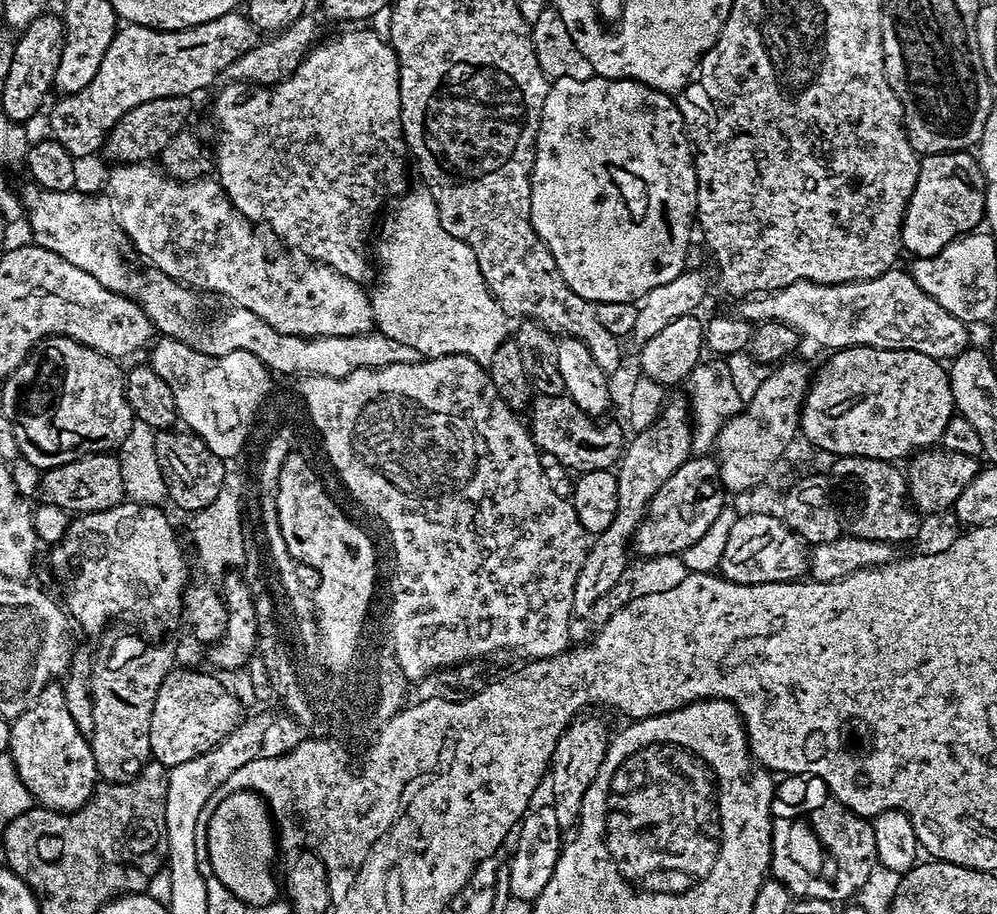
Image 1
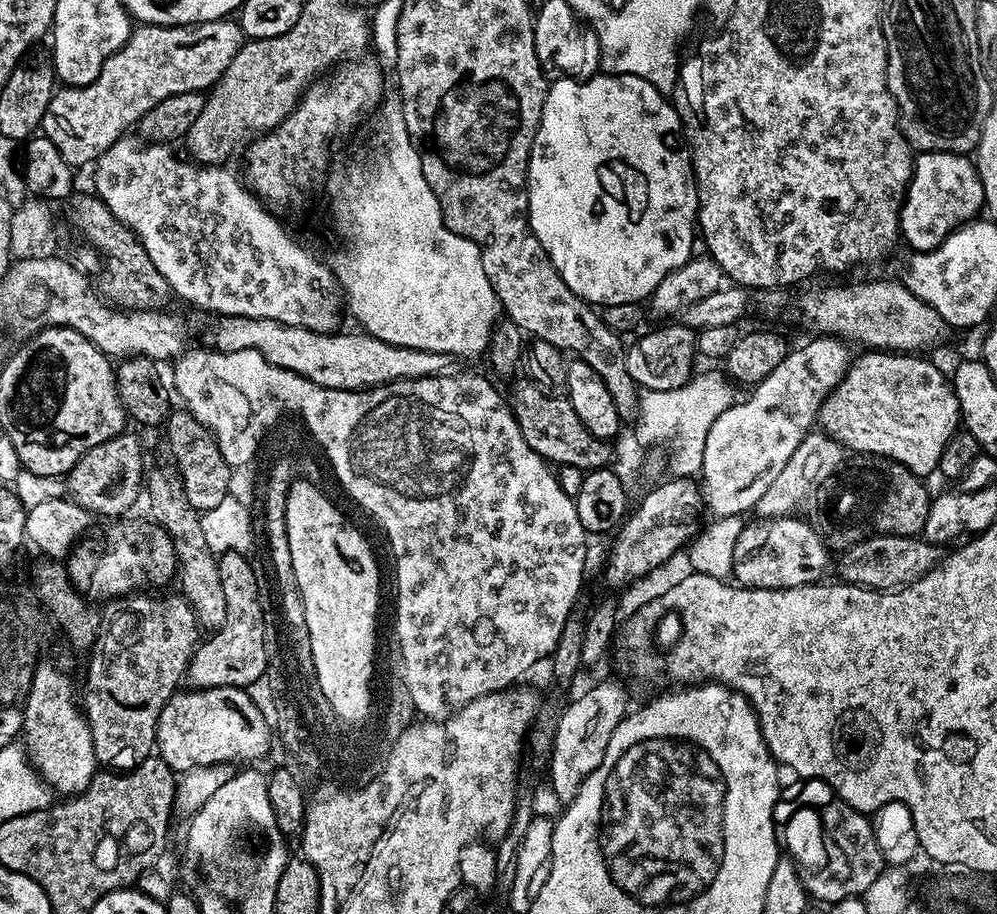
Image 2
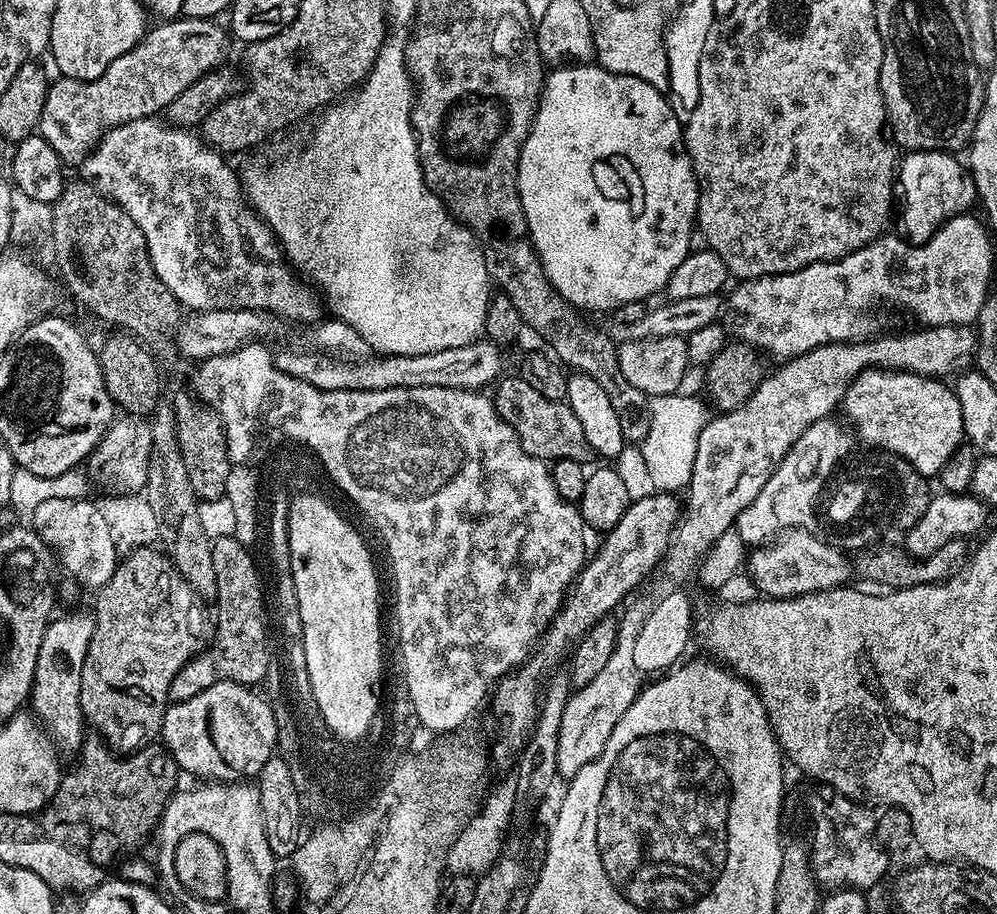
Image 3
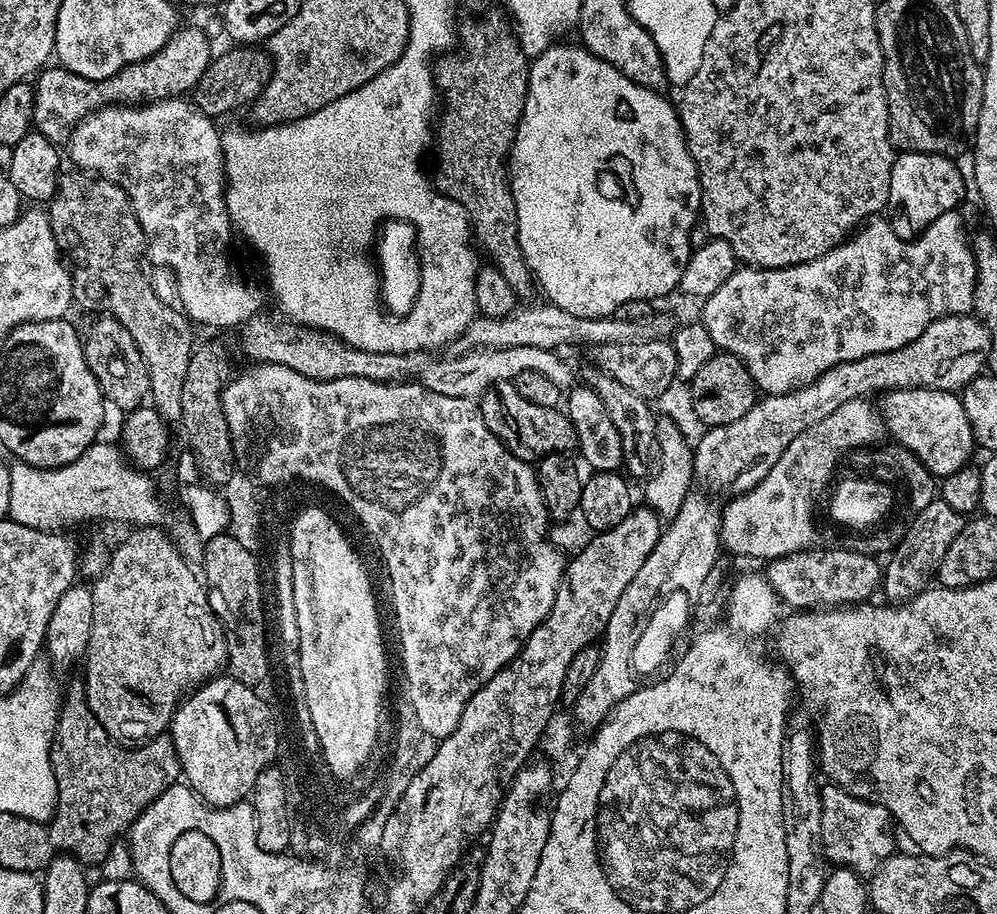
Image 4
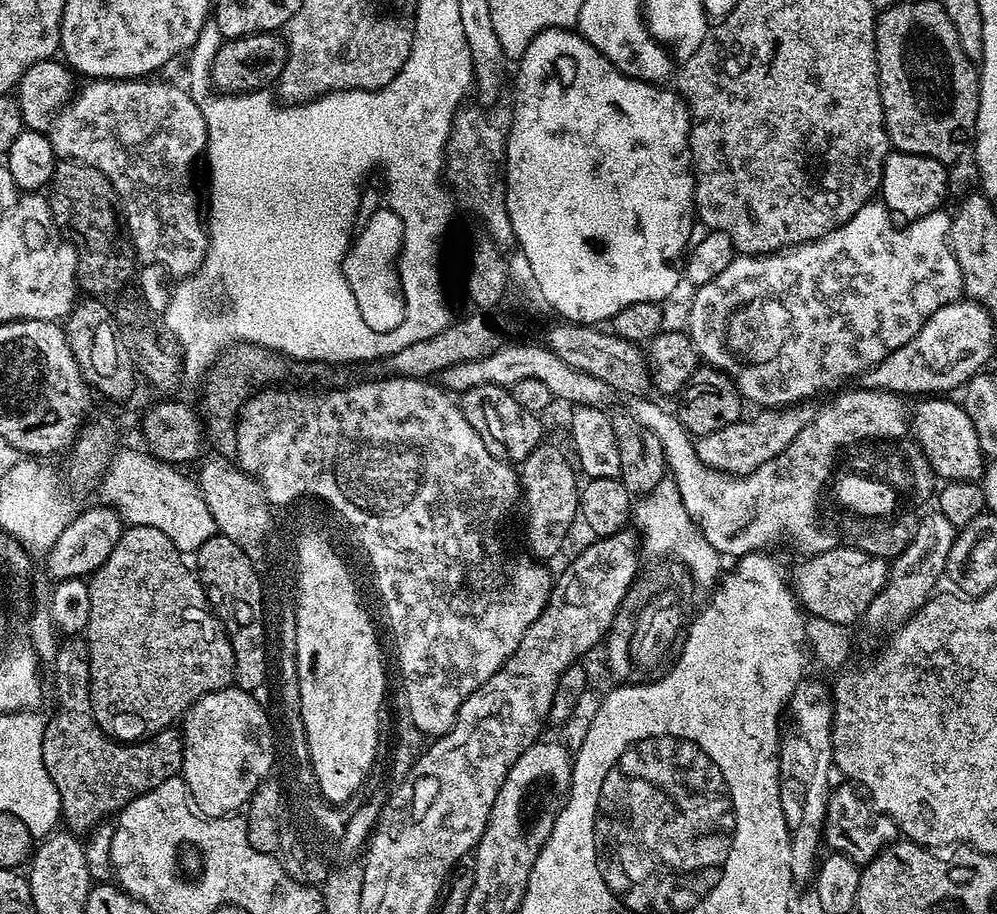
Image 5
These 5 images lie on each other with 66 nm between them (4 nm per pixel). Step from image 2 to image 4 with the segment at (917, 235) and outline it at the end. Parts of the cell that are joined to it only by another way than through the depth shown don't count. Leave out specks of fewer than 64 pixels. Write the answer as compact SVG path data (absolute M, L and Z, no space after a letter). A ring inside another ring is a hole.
M900 152L890 170L889 201L900 207L902 215L915 230L929 228L942 214L955 212L964 196L964 176L956 169L955 159L929 152Z

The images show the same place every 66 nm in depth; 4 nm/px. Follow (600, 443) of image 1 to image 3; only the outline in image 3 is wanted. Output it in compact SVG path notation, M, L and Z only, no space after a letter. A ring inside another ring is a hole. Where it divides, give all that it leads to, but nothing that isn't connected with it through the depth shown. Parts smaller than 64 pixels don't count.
M519 374L507 376L505 375L495 385L496 414L512 427L514 434L518 434L518 443L522 446L522 450L526 450L526 454L536 456L545 462L558 460L588 462L588 459L593 459L594 453L586 442L586 434L582 434L582 422L574 418L574 410L570 410L564 400L542 398L542 394L538 394L538 390L534 390L534 386L530 386L530 382L526 382L523 376Z

